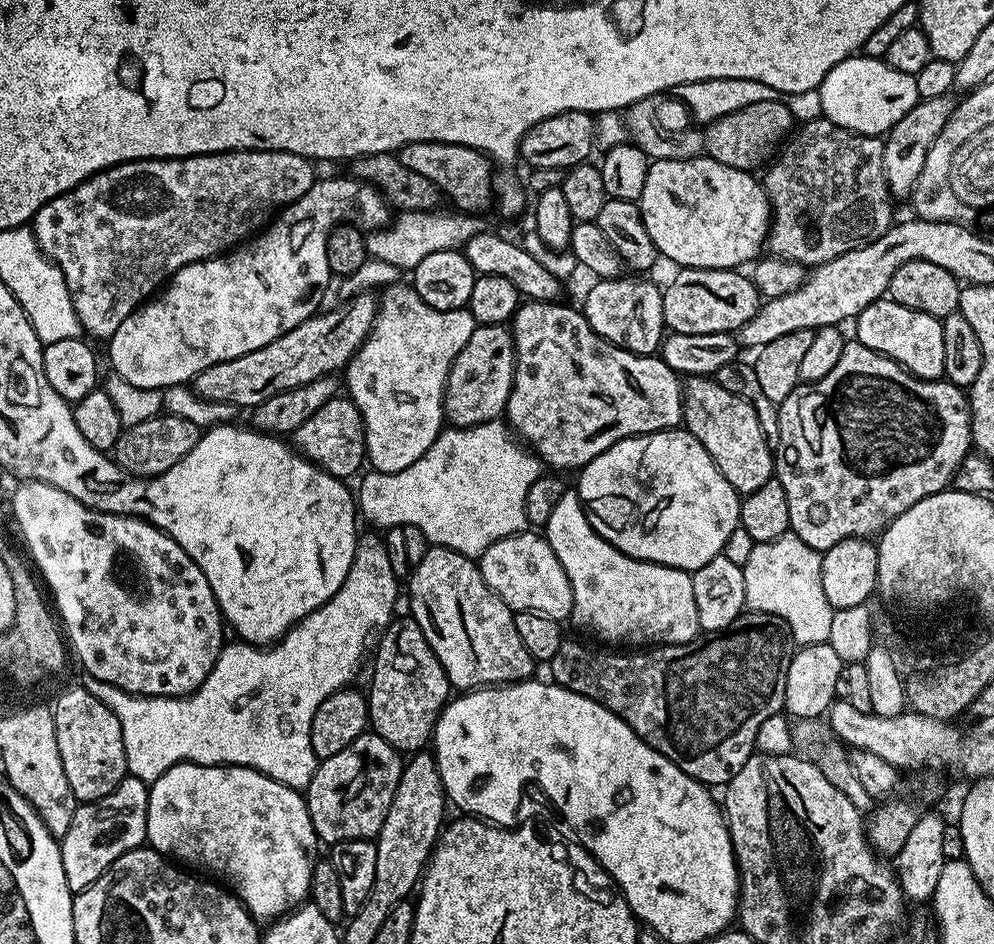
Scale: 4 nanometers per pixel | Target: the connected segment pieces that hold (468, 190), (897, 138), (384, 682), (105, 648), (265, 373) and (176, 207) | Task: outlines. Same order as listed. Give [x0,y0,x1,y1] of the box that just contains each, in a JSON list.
[[398,142,494,213],[883,95,957,197],[366,615,450,754],[12,480,224,696],[191,290,374,410],[30,150,318,338]]

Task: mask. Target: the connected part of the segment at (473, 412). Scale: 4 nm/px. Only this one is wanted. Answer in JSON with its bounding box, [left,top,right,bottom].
[444,324,516,428]

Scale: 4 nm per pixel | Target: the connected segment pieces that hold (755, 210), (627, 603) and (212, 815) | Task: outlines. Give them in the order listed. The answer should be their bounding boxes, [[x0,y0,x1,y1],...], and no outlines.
[[639,154,774,269],[542,491,701,646],[146,762,318,922]]

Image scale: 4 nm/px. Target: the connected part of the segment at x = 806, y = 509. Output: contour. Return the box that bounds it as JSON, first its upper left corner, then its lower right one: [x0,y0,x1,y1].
[774,342,972,553]

